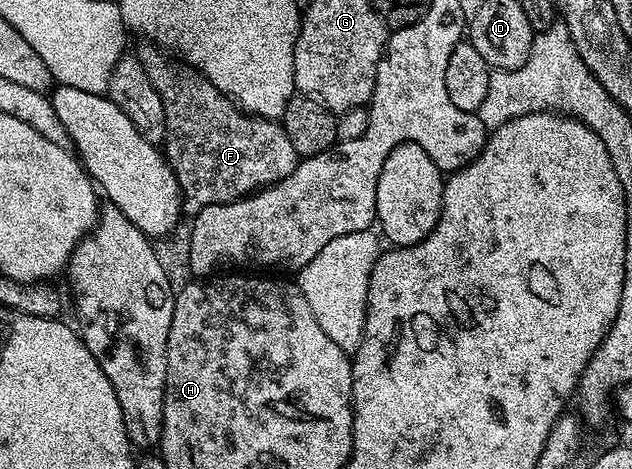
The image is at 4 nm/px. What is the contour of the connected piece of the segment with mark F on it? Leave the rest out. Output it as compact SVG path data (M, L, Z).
M155 51L146 60L146 68L149 79L154 83L154 87L158 91L158 95L164 104L164 114L166 115L166 131L164 132L164 140L162 142L162 152L168 158L168 166L176 172L178 179L178 187L182 198L182 209L185 214L195 215L200 213L206 207L211 205L221 205L227 201L237 201L240 197L246 197L249 193L256 192L257 189L265 189L267 185L278 183L282 179L286 179L286 175L290 175L290 171L294 171L298 154L294 151L294 143L290 143L290 139L286 135L283 124L279 120L269 119L267 117L254 117L244 112L232 98L225 95L222 91L218 91L218 87L214 83L210 83L202 76L197 75L192 71L184 71L181 77L175 77L168 70L168 65L164 62L165 54L160 51Z

